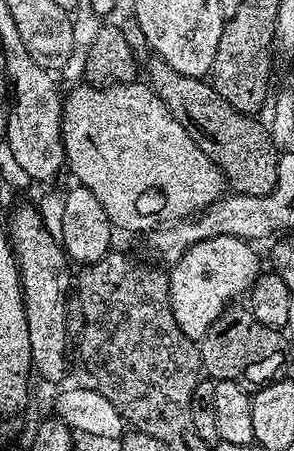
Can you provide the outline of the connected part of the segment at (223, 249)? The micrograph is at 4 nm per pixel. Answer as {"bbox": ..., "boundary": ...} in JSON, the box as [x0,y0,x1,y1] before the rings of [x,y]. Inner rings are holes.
{"bbox":[168,235,262,337],"boundary":[[[219,235],[198,241],[188,248],[182,258],[176,260],[168,275],[168,296],[174,321],[178,321],[182,333],[193,337],[204,336],[212,322],[224,314],[231,304],[228,302],[251,288],[262,267],[259,257],[248,247],[251,246],[235,235]]]}

